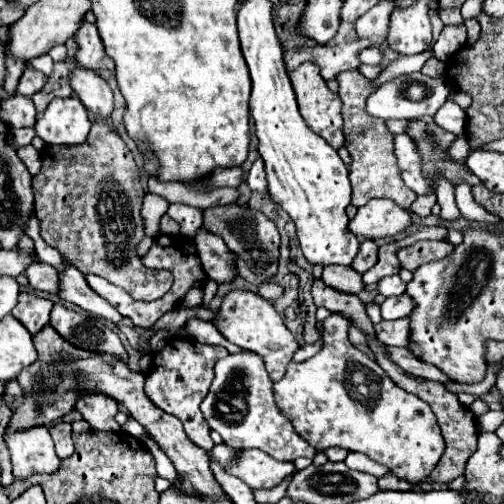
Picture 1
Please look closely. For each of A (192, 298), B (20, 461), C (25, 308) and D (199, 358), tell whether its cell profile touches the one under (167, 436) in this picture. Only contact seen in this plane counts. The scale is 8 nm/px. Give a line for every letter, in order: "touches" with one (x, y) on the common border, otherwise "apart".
A: apart
B: touches (28, 428)
C: touches (41, 329)
D: touches (171, 415)

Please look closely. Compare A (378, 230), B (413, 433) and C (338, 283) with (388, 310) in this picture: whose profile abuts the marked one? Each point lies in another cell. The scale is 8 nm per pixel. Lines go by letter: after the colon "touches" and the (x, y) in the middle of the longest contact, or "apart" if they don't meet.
A: apart
B: apart
C: apart

